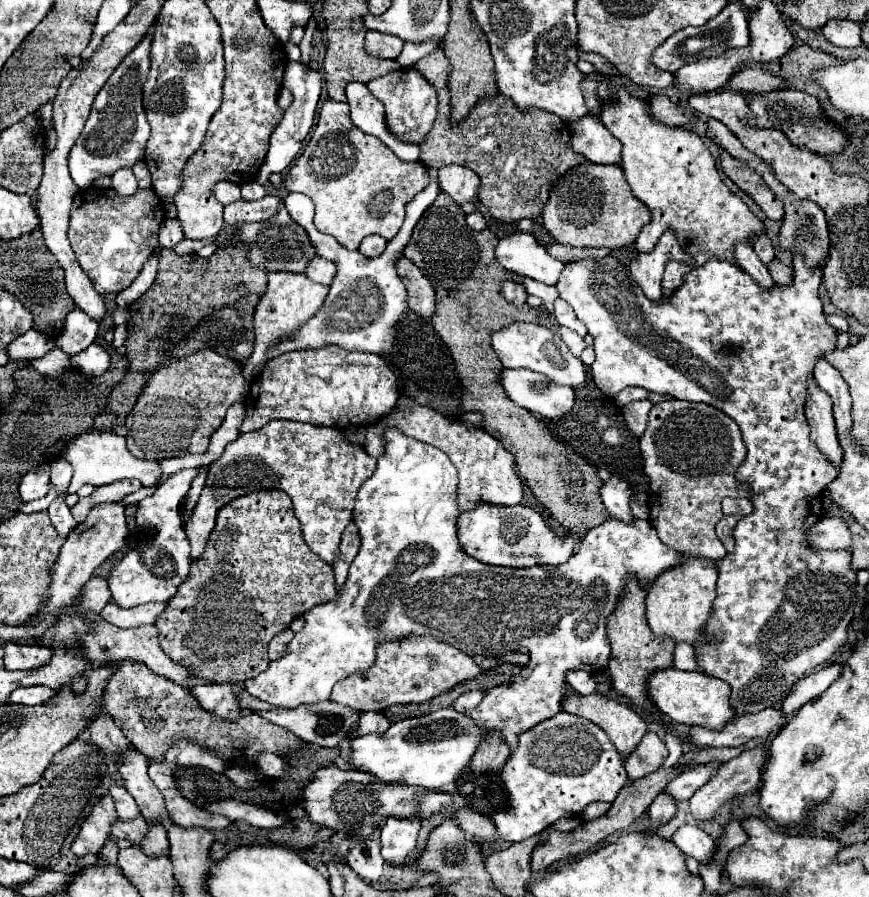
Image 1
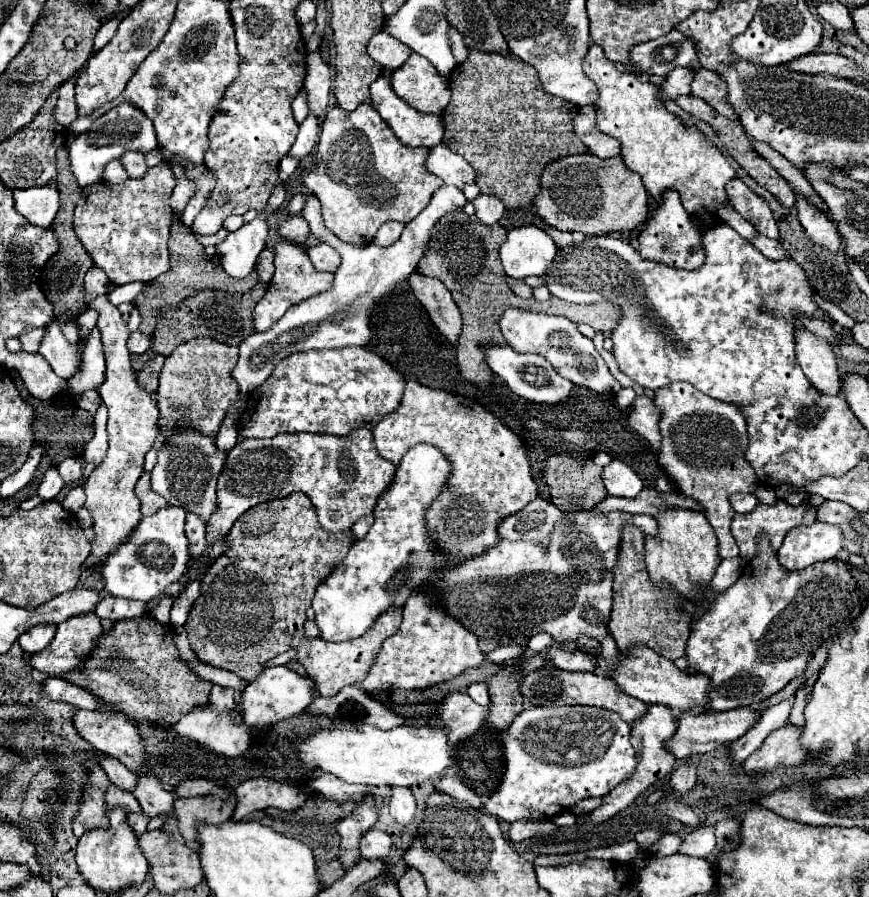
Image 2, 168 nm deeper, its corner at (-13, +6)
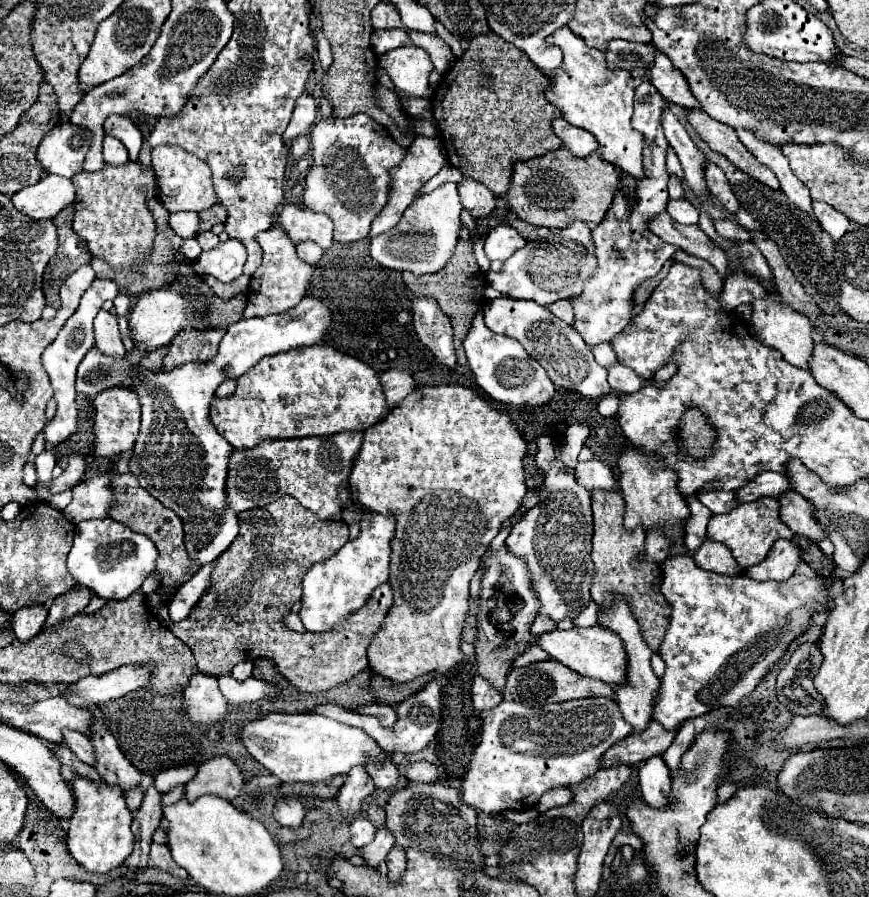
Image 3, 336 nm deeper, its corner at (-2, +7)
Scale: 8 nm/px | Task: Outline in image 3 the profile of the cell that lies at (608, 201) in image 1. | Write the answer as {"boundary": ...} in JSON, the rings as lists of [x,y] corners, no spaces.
{"boundary":[[[556,149],[542,157],[534,157],[526,163],[516,163],[514,175],[512,175],[512,187],[506,193],[510,209],[524,221],[538,225],[538,227],[552,227],[552,229],[564,229],[572,221],[584,221],[584,223],[600,223],[606,215],[606,211],[612,207],[614,193],[620,191],[620,171],[616,171],[614,165],[608,165],[598,155],[588,157],[574,157],[568,149]]]}

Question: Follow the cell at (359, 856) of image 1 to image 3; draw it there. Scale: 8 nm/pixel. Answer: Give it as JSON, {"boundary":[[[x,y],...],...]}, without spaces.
{"boundary":[[[356,817],[356,819],[350,823],[350,843],[352,843],[354,847],[370,845],[370,843],[374,841],[374,835],[376,835],[376,829],[374,829],[374,825],[372,825],[368,819]]]}

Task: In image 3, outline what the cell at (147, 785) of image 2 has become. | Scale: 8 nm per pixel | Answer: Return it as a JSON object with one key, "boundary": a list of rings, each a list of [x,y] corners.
{"boundary":[[[96,713],[96,721],[92,725],[92,745],[96,749],[96,755],[100,757],[100,765],[96,765],[96,771],[108,785],[116,785],[122,791],[142,789],[140,771],[124,757],[116,739],[106,729],[100,713]]]}

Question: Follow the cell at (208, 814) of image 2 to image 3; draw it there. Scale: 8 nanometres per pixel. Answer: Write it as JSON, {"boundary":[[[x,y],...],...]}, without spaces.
{"boundary":[[[214,757],[200,765],[196,777],[186,785],[184,799],[196,801],[202,795],[216,795],[226,801],[234,801],[244,787],[240,769],[228,757]]]}

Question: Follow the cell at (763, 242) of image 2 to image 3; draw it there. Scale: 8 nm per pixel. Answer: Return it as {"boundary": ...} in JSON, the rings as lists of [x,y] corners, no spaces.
{"boundary":[[[716,221],[716,231],[730,241],[752,241],[752,235],[734,221]]]}

